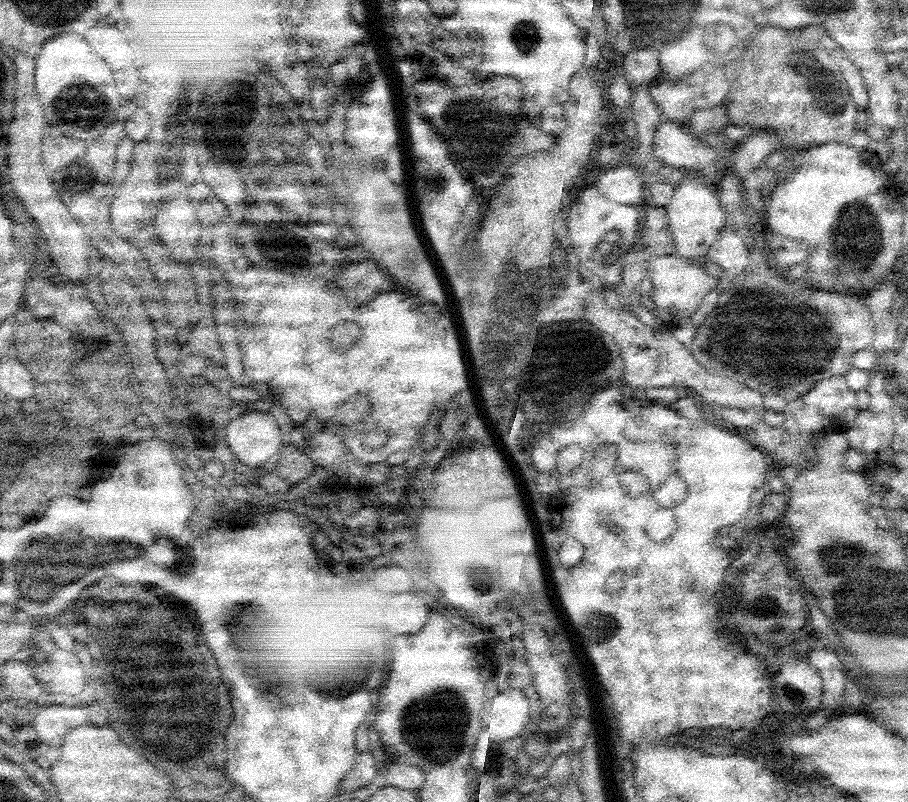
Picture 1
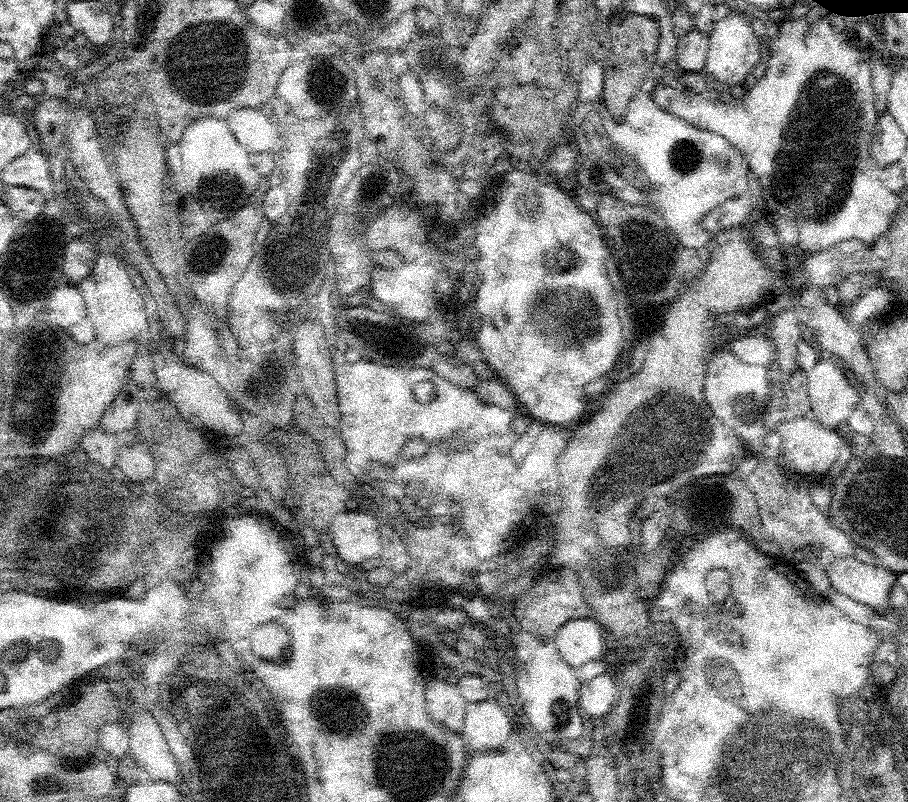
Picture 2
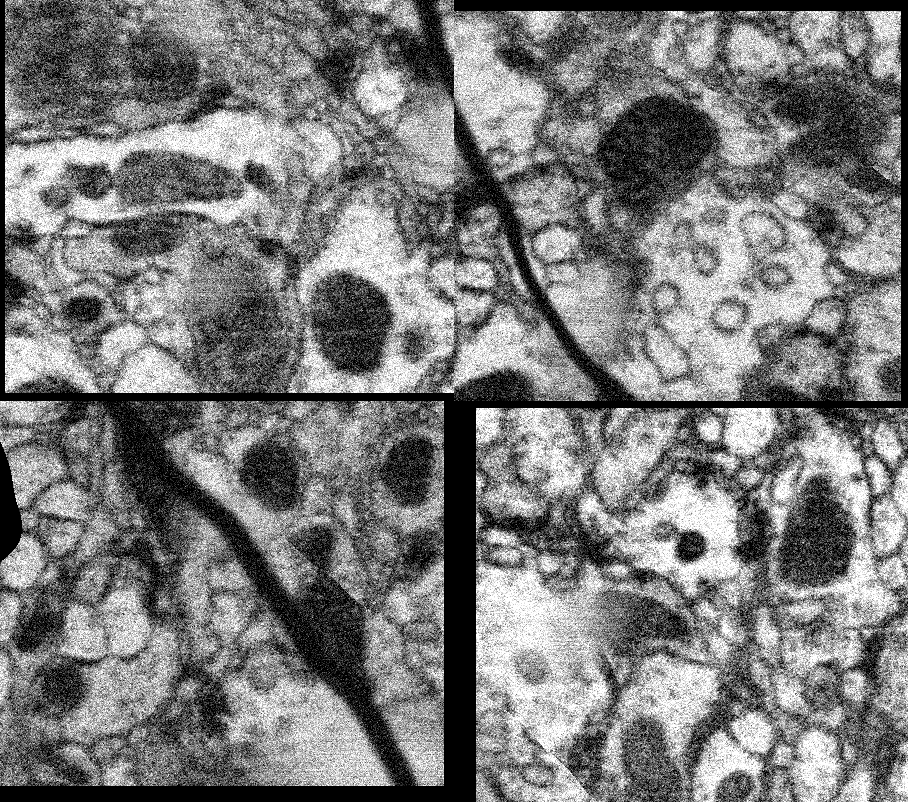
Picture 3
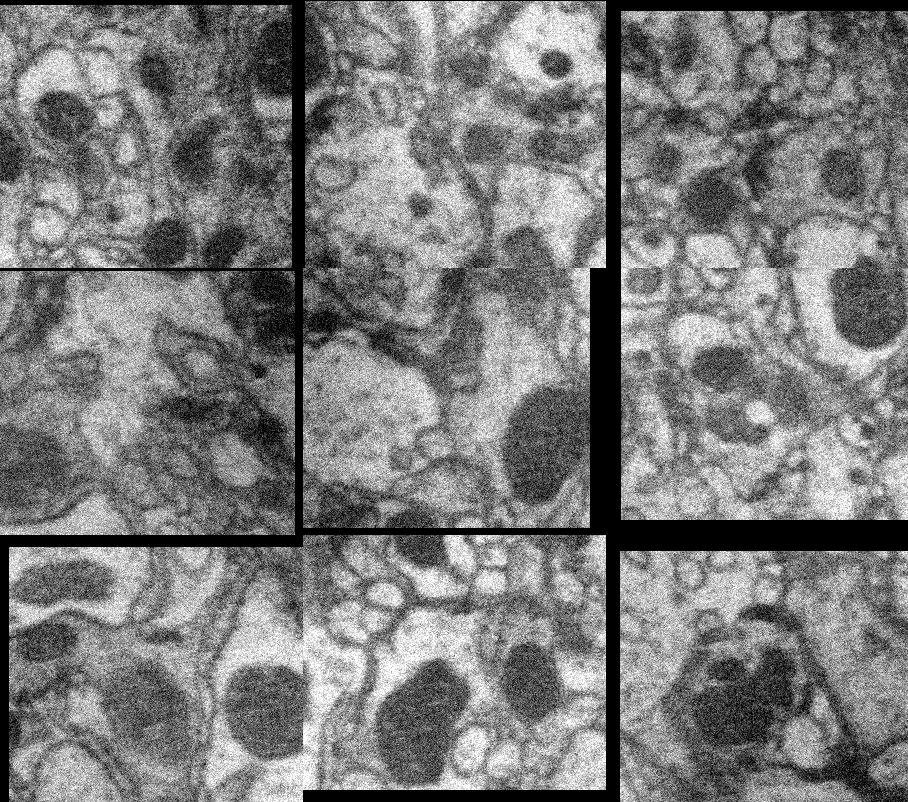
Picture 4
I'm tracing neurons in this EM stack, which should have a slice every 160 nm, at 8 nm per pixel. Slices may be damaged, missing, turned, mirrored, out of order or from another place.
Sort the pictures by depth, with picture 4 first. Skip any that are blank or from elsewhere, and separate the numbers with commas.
4, 3, 1, 2

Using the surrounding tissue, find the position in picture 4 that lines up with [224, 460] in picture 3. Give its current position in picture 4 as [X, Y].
[109, 55]

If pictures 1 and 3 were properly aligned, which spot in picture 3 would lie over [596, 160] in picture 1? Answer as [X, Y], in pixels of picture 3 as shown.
[724, 711]

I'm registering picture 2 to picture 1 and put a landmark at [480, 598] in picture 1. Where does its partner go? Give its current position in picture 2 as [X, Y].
[562, 713]

